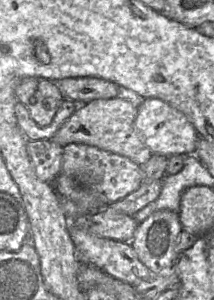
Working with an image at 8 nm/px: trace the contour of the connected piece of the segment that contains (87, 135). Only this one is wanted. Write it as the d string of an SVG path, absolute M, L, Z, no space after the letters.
M115 97L97 99L87 104L79 105L77 110L63 123L51 140L63 148L71 143L94 146L125 156L141 166L152 157L153 153L135 128L138 101L142 101L142 99Z

